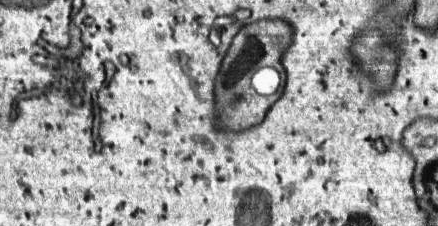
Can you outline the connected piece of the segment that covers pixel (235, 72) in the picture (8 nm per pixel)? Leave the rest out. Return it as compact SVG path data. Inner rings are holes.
M258 20L252 24L242 26L242 30L234 36L234 42L230 46L230 50L224 56L220 74L216 78L216 112L220 116L220 128L226 130L246 130L258 122L262 122L262 118L266 116L266 110L270 104L274 104L280 94L282 94L282 84L280 88L272 94L272 96L262 96L258 94L252 84L250 78L252 74L262 68L262 66L270 66L276 68L282 76L284 82L284 68L280 64L280 44L276 44L276 40L280 40L280 44L288 44L290 42L290 30L286 26L286 22L282 20Z

